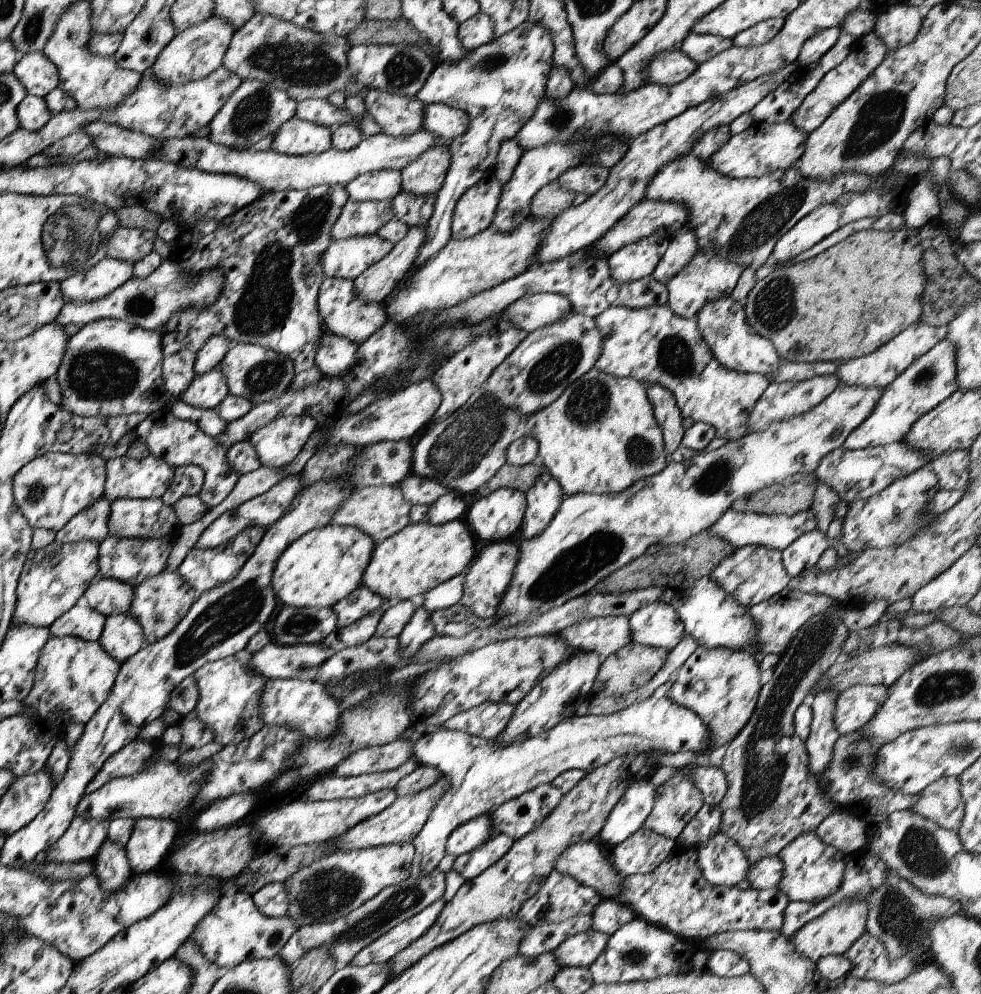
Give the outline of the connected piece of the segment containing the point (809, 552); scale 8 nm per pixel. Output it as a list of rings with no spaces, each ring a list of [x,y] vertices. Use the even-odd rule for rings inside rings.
[[[814,529],[797,538],[781,552],[783,565],[789,577],[794,578],[804,570],[814,567],[824,551],[836,546],[837,543],[838,541],[820,532],[819,529]]]

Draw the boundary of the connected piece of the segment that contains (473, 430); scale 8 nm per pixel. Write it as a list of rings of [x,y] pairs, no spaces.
[[[592,367],[552,405],[526,417],[506,408],[492,397],[484,397],[480,390],[474,392],[456,412],[447,414],[427,427],[424,436],[413,447],[412,474],[435,480],[460,494],[475,495],[476,490],[507,462],[508,445],[523,436],[533,436],[538,441],[539,462],[560,483],[564,497],[578,493],[615,495],[636,481],[658,474],[670,460],[665,454],[663,432],[654,416],[646,386],[632,377],[615,377]]]

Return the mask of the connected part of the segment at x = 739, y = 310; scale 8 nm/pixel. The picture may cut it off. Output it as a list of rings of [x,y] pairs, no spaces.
[[[730,297],[710,301],[694,318],[704,342],[722,366],[739,373],[760,373],[767,379],[778,370],[782,358],[772,341],[761,337],[750,326],[744,301],[733,301]]]

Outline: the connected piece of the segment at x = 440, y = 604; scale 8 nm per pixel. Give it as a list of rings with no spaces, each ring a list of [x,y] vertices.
[[[471,564],[465,568],[465,572],[439,584],[435,589],[427,592],[419,602],[429,612],[445,609],[459,603],[463,595],[463,580],[469,571]]]

